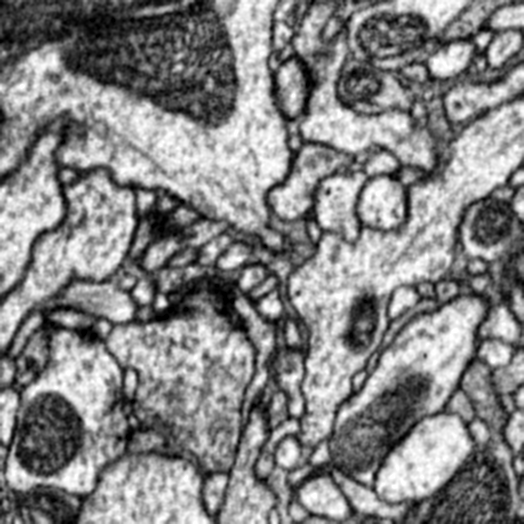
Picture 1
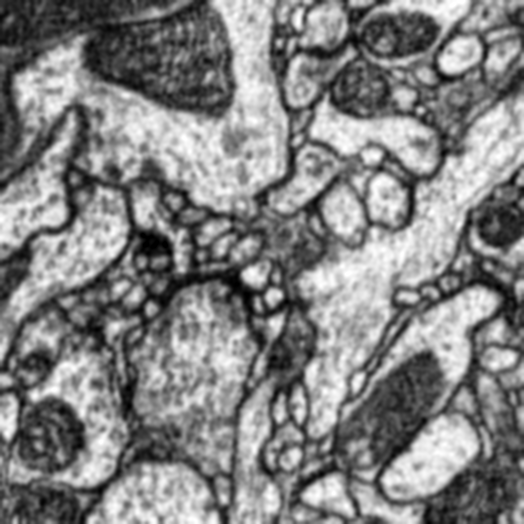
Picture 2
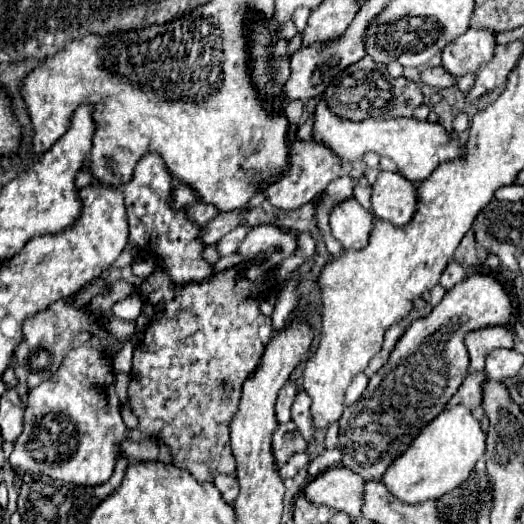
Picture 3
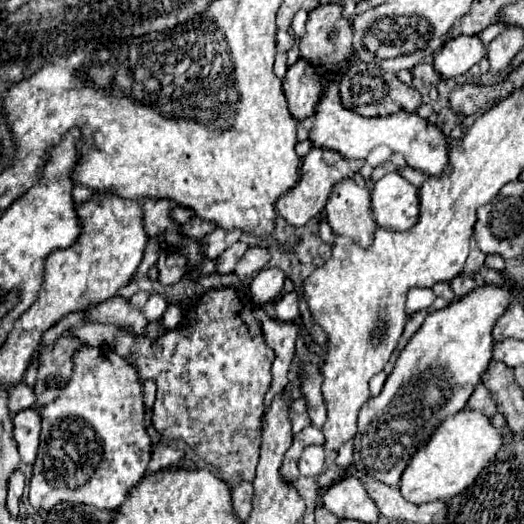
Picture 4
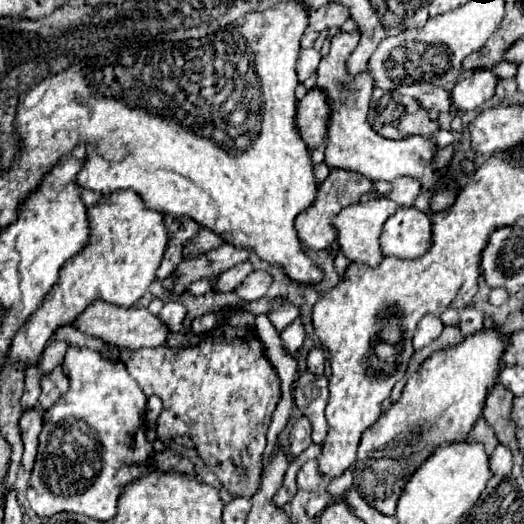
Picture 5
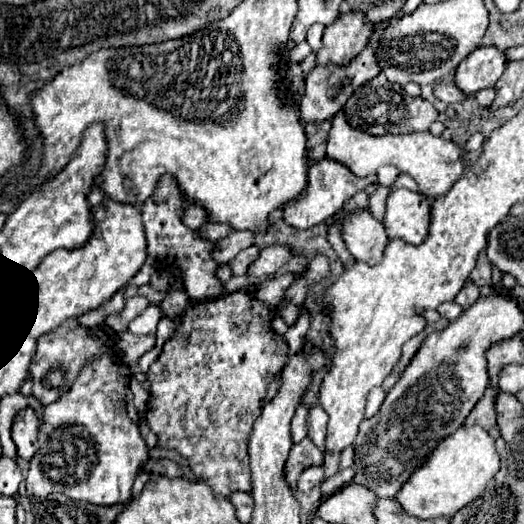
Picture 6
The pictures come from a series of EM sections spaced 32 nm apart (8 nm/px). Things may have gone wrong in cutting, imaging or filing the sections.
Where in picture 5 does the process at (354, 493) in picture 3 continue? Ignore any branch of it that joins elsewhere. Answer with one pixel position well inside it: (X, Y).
(338, 522)

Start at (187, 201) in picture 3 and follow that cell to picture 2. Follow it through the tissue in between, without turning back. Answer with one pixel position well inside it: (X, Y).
(174, 201)

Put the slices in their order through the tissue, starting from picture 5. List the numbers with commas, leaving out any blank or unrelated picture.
5, 1, 4, 2, 6, 3

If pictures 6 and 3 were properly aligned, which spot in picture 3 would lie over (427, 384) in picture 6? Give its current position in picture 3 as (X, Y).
(410, 367)

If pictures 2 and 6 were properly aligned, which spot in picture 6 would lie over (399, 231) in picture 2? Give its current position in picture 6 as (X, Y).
(416, 248)

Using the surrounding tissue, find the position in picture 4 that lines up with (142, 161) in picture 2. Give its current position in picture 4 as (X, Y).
(150, 174)

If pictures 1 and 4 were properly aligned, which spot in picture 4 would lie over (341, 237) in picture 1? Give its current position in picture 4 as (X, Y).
(353, 241)

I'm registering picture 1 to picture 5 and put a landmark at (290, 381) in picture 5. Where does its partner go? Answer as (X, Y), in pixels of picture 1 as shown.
(265, 355)

